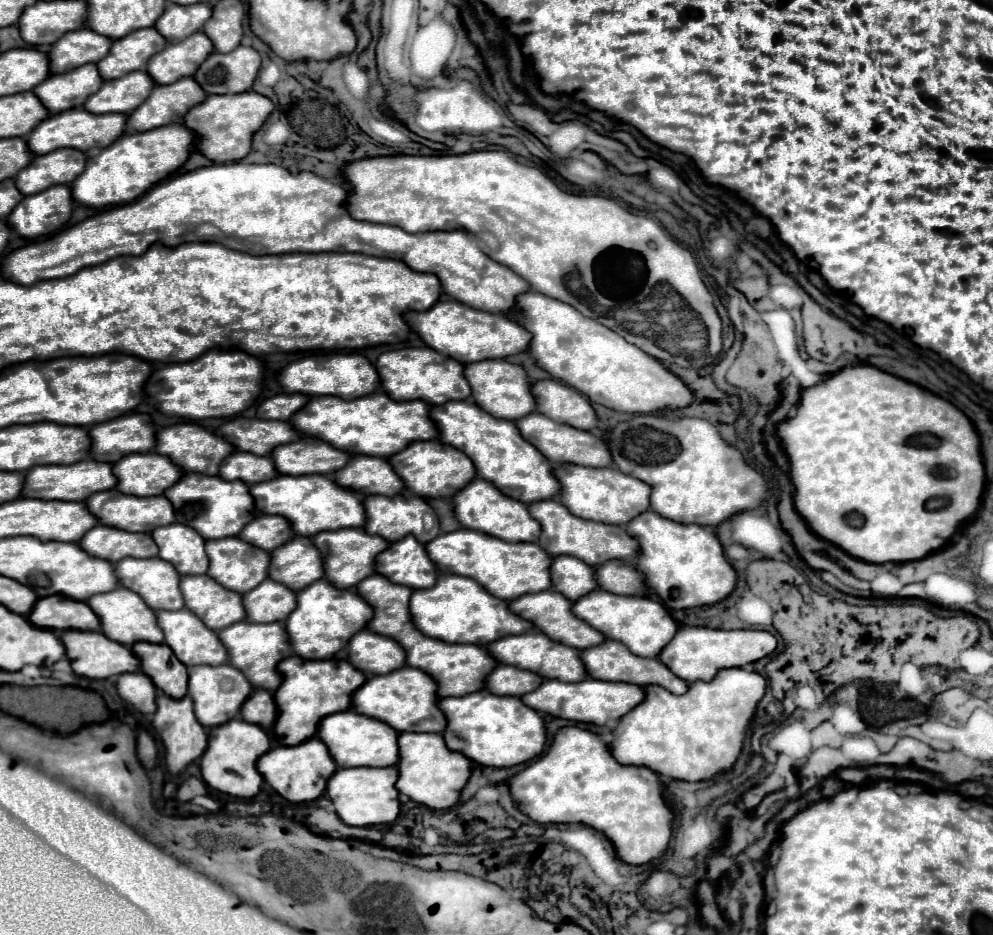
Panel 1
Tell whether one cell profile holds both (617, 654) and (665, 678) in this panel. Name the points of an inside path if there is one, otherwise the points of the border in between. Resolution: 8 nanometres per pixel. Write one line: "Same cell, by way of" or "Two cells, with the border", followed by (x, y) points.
Same cell, by way of (642, 662)

